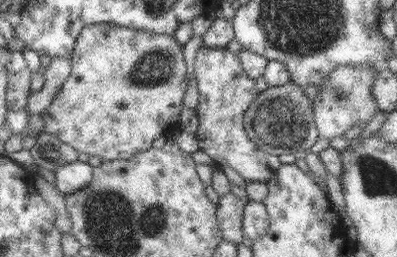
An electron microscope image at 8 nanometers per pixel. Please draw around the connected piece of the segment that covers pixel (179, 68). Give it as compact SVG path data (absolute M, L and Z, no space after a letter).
M111 23L86 26L77 39L70 78L41 116L45 123L42 131L31 135L36 139L42 132L57 135L80 153L100 156L103 160L132 159L137 153L152 150L156 139L170 136L177 130L182 115L182 103L188 91L182 46L172 35Z

